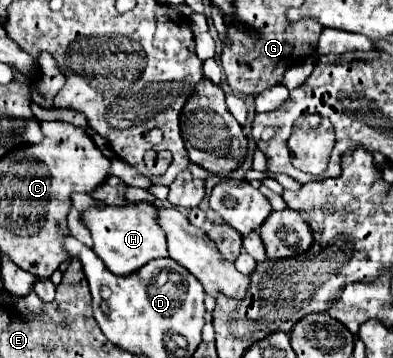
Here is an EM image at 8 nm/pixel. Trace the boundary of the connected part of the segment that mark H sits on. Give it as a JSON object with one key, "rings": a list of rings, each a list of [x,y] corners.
{"rings":[[[126,201],[124,205],[88,207],[82,213],[82,223],[92,233],[94,253],[114,275],[130,275],[144,263],[168,255],[166,237],[156,223],[156,209],[150,203]]]}

